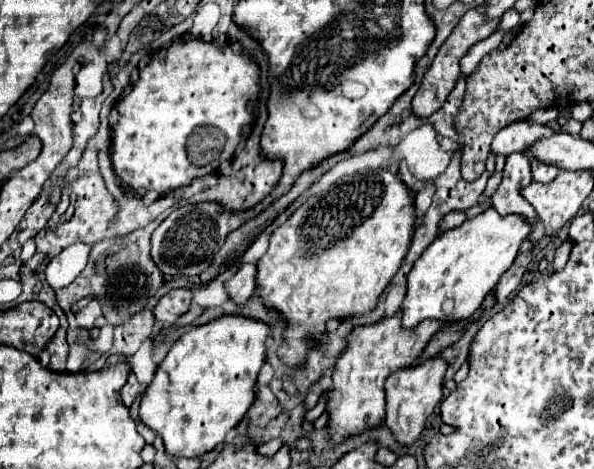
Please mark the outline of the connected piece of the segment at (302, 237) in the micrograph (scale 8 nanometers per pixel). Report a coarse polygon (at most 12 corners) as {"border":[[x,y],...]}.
{"border":[[386,167],[346,175],[270,235],[266,307],[304,361],[326,321],[362,315],[416,231]]}

